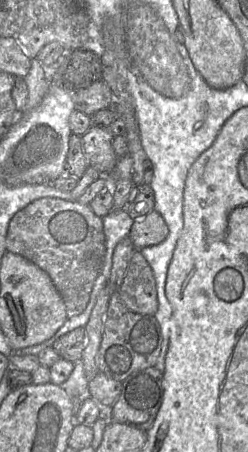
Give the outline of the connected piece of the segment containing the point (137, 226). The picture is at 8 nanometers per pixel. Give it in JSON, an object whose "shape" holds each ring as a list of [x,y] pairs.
{"shape":[[[156,210],[145,217],[134,220],[129,238],[134,249],[155,246],[163,242],[169,234],[168,226],[162,215]]]}

